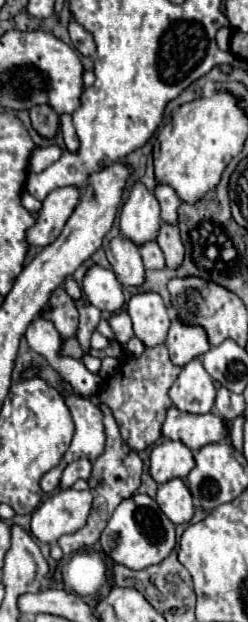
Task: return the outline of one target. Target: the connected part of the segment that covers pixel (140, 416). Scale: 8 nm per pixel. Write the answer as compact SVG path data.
M159 344L155 348L145 348L141 358L125 358L119 366L119 372L107 376L99 394L91 398L93 404L109 406L125 444L135 452L141 452L161 438L161 424L165 420L167 410L173 406L167 392L171 384L177 380L179 372L181 368L169 360L165 344Z

